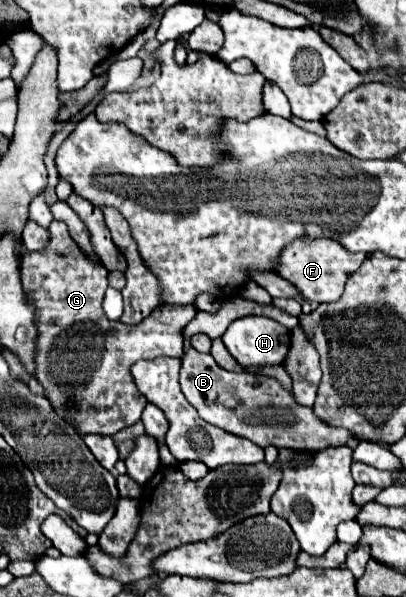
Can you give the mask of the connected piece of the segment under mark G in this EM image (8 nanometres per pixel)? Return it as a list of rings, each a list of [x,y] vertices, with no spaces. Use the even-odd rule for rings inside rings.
[[[53,220],[51,226],[49,226],[49,232],[51,232],[51,240],[49,240],[49,246],[43,250],[43,252],[27,252],[23,258],[21,258],[21,280],[23,280],[23,286],[29,294],[29,300],[33,302],[35,306],[35,320],[37,320],[37,328],[39,328],[39,336],[37,336],[37,380],[39,384],[45,388],[47,392],[47,398],[49,402],[53,404],[53,408],[57,410],[63,410],[65,412],[65,418],[73,420],[77,430],[81,434],[103,434],[103,436],[113,436],[117,434],[119,430],[135,424],[139,418],[141,418],[141,412],[143,412],[143,406],[147,404],[145,398],[141,398],[141,394],[137,394],[137,388],[133,386],[133,378],[129,378],[129,366],[133,366],[133,362],[137,360],[153,360],[153,358],[159,358],[159,356],[173,356],[173,358],[181,358],[183,354],[183,334],[181,330],[185,328],[185,324],[189,320],[193,320],[193,316],[197,314],[197,308],[195,306],[181,306],[181,304],[161,304],[157,306],[143,322],[139,322],[137,326],[127,326],[127,324],[121,324],[121,322],[111,322],[105,314],[103,314],[103,308],[101,308],[101,302],[103,302],[103,294],[107,290],[107,270],[99,264],[99,262],[89,262],[79,246],[73,242],[73,238],[69,236],[69,230],[65,226],[65,222],[59,222],[59,220]],[[67,400],[77,400],[77,410],[71,412],[65,408]]]

